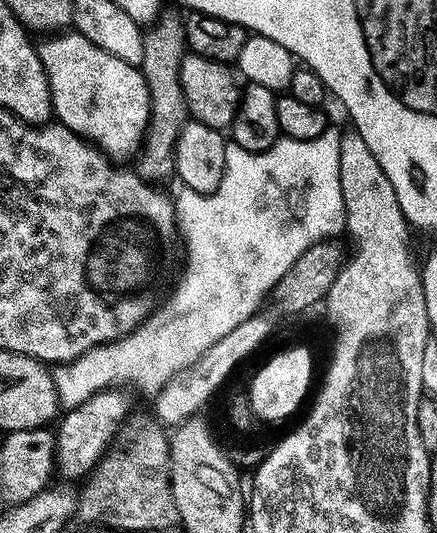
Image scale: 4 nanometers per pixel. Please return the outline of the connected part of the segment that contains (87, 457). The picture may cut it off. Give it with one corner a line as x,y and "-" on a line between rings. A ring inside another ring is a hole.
119,387
105,388
101,392
82,402
77,408
67,409
59,417
54,428
56,438
56,467
65,481
76,482
79,476
85,477
100,462
105,452
109,449
108,443
120,428
120,423
128,416
127,391
-
64,416
64,417
63,417
-
60,424
60,425
59,425

